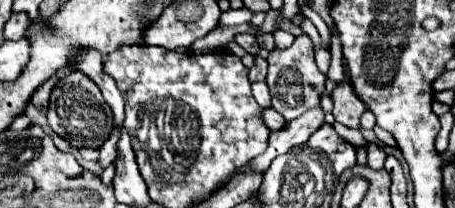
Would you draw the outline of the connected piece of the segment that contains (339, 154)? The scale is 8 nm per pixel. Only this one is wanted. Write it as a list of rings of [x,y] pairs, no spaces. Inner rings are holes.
[[[323,123],[323,129],[317,129],[311,135],[311,139],[307,141],[307,147],[325,153],[337,177],[341,175],[341,171],[355,165],[355,147],[347,143],[343,137],[339,137],[337,131],[327,123]]]

